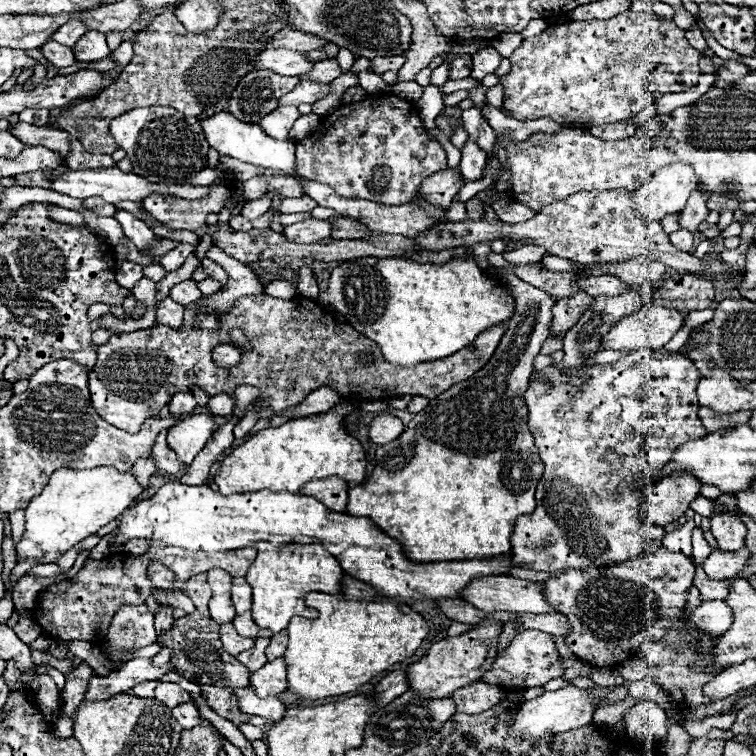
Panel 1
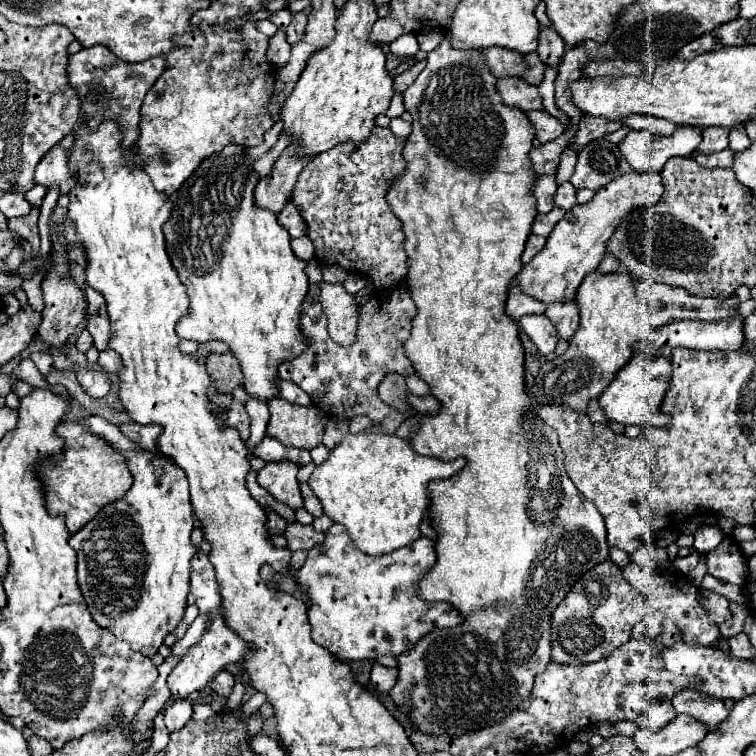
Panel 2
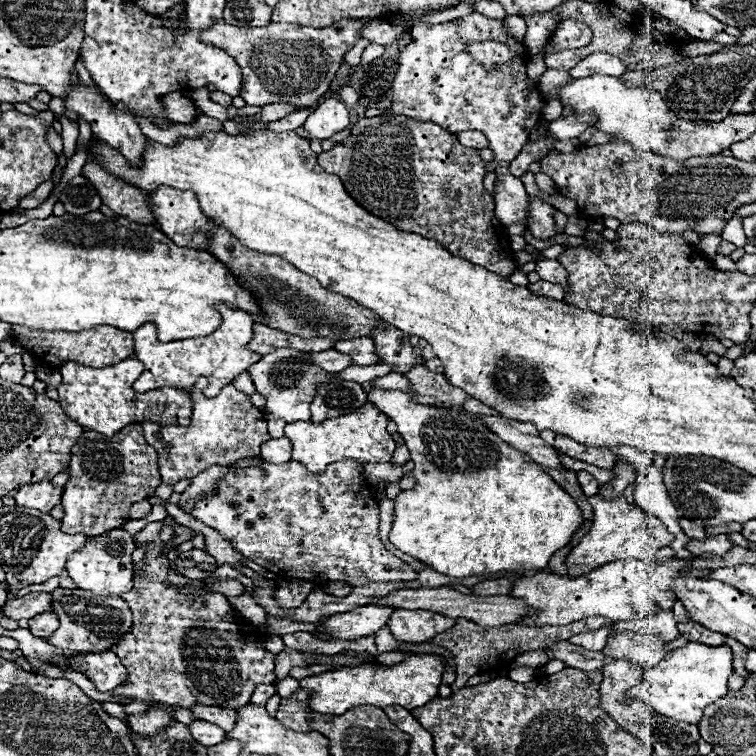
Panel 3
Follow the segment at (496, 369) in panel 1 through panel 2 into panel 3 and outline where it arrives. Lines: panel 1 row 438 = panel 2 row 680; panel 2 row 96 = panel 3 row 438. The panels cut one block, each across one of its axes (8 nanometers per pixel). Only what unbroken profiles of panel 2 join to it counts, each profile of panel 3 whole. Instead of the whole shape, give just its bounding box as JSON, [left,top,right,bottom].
[362,382,582,578]

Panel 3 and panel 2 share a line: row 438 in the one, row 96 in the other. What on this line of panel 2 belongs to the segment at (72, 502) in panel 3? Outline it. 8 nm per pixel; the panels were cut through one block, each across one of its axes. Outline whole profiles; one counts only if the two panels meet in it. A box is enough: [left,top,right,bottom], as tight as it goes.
[68,46,166,150]

